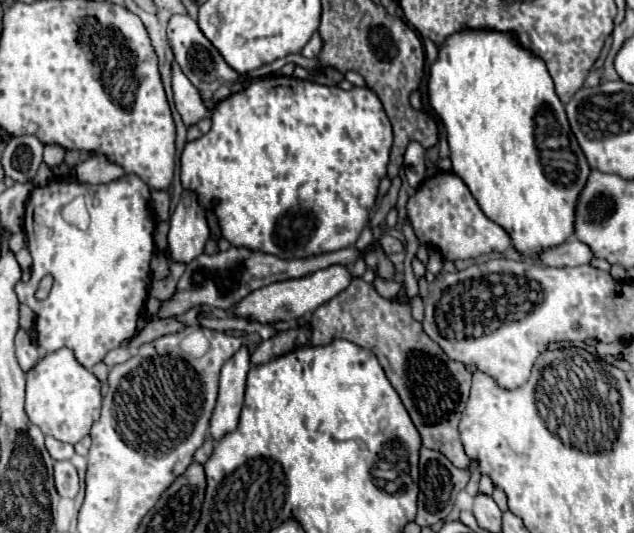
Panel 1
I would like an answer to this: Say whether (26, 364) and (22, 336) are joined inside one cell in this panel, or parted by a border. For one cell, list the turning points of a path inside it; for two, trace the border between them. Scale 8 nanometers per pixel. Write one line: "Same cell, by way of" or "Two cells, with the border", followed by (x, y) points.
Same cell, by way of (23, 356)

